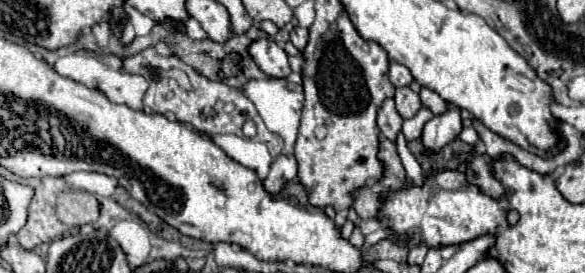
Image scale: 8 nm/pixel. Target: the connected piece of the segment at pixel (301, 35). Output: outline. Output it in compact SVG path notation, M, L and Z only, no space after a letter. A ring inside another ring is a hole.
M295 26L295 28L291 30L291 42L293 42L293 46L295 46L295 48L303 50L303 48L307 46L307 38L309 38L309 32L307 32L307 28Z

